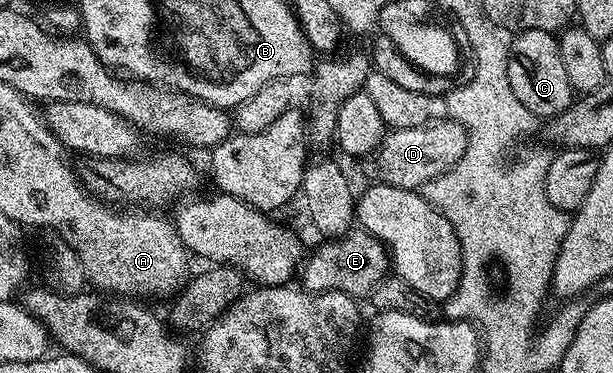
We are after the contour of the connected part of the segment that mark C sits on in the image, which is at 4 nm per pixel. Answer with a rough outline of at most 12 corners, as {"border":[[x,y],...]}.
{"border":[[557,36],[513,37],[507,82],[538,118],[575,99]]}

